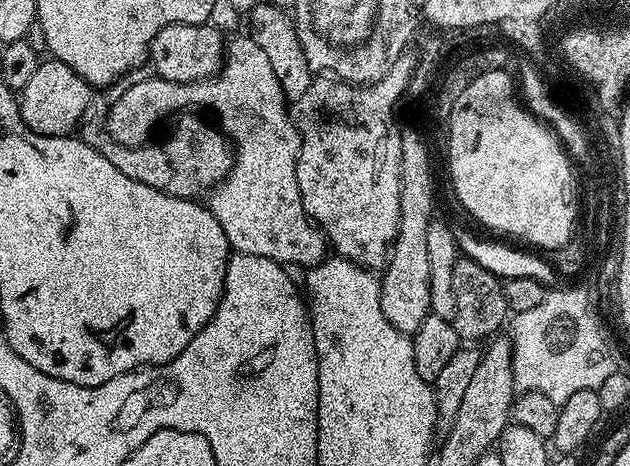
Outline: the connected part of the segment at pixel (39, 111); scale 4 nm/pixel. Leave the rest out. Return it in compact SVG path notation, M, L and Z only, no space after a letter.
M47 58L40 62L33 78L29 78L29 82L25 82L18 93L19 113L25 126L37 134L69 136L78 129L81 114L85 114L85 106L89 106L92 95L92 85L87 84L77 70L65 66L65 62Z

